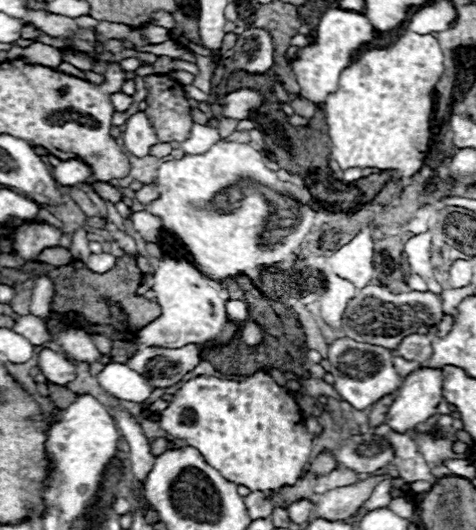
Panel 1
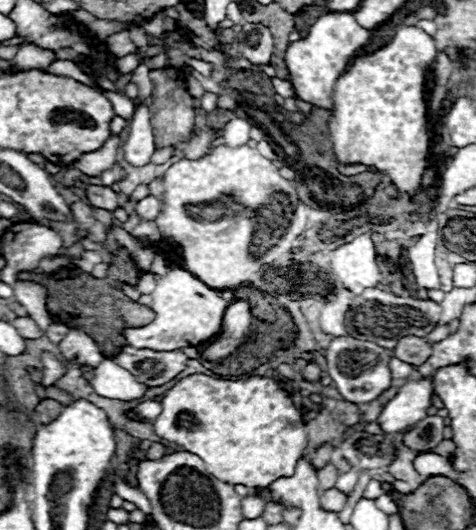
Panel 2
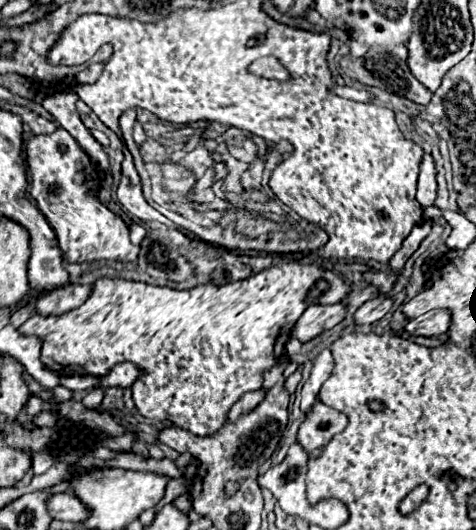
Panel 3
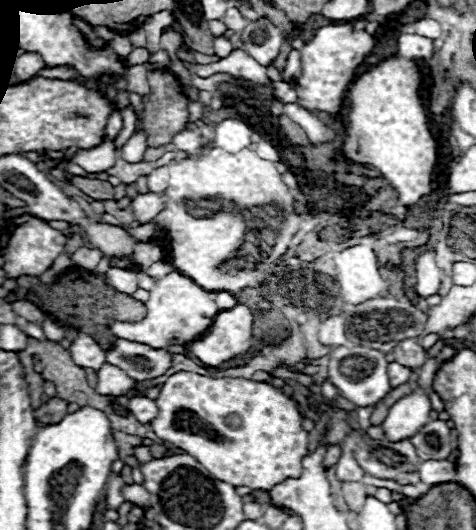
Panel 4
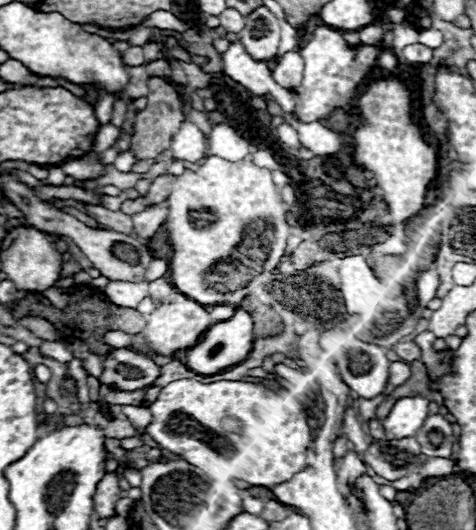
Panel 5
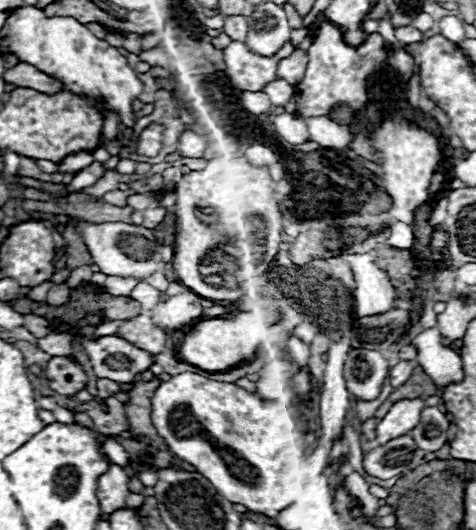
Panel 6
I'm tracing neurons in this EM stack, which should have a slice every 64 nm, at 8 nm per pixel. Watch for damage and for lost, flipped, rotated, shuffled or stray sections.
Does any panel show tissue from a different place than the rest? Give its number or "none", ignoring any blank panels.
3

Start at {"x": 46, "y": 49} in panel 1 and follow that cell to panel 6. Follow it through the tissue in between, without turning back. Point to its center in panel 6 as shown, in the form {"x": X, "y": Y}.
{"x": 23, "y": 75}

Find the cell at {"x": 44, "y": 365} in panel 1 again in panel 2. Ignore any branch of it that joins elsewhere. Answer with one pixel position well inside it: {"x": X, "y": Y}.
{"x": 53, "y": 368}

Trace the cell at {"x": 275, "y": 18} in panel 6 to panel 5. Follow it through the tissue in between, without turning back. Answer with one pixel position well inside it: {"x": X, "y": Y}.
{"x": 261, "y": 36}

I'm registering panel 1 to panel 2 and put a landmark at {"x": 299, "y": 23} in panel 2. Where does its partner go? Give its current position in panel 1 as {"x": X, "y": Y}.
{"x": 303, "y": 21}

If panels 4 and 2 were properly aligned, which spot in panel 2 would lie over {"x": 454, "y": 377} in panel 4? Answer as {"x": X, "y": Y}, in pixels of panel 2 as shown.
{"x": 456, "y": 376}

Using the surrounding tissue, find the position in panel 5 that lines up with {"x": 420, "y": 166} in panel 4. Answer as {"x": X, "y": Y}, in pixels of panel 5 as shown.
{"x": 417, "y": 176}

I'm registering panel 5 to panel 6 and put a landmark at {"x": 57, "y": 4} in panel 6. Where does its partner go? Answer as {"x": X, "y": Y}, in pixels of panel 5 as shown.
{"x": 43, "y": 2}

